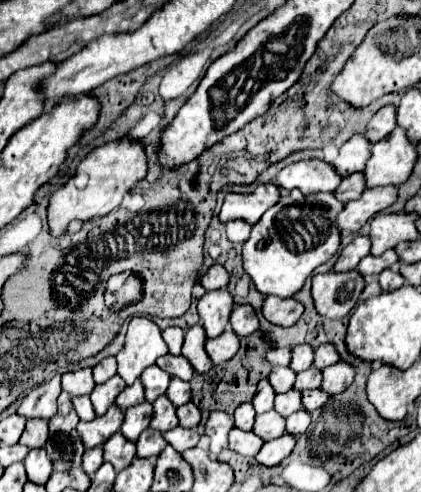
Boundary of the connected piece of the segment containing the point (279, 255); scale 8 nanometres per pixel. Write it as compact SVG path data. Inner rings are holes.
M290 192L264 212L242 246L244 274L250 276L254 288L262 296L274 294L278 298L292 298L304 286L314 268L338 252L340 232L336 228L336 216L342 206L344 204L340 204L334 194L300 196L300 192ZM260 240L266 240L262 250L256 248Z

